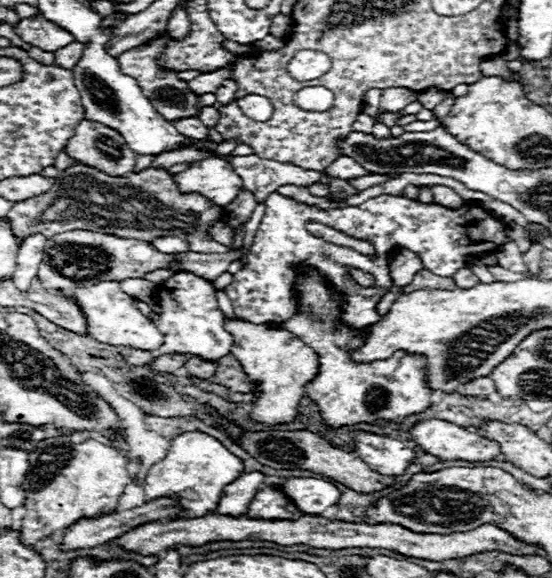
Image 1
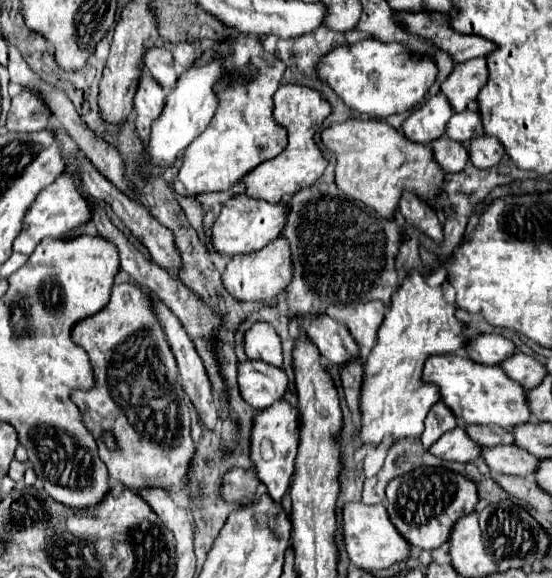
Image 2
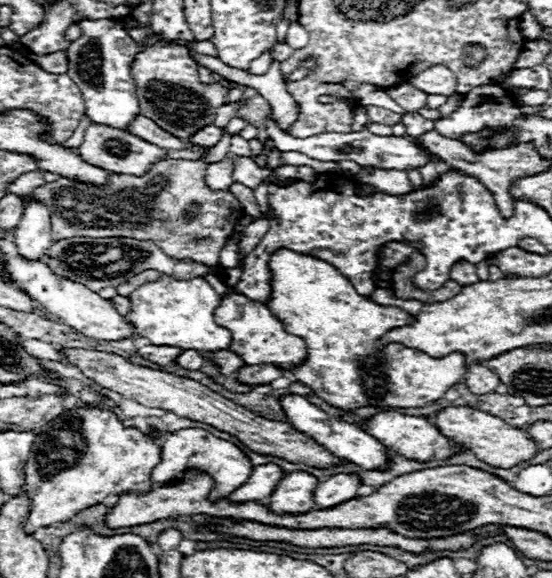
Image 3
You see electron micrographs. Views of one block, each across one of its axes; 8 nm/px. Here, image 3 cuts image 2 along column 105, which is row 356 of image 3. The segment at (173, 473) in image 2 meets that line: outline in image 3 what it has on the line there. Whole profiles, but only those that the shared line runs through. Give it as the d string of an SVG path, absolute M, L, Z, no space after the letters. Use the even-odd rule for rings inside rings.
M278 250L274 252L270 260L272 270L272 296L270 296L270 310L274 316L284 324L284 328L300 336L308 346L308 356L302 366L294 368L294 378L314 390L318 398L328 402L334 408L340 408L344 412L358 410L364 406L390 406L390 408L422 408L430 402L436 402L444 396L446 390L450 390L466 372L464 368L464 356L462 354L450 354L444 358L428 356L420 350L406 348L402 344L388 344L382 354L376 350L376 342L392 328L398 328L402 324L408 324L412 318L408 312L400 308L384 308L378 306L374 300L360 296L356 288L350 284L350 280L340 274L338 268L334 268L328 262L322 262L312 256L304 256L292 250Z

